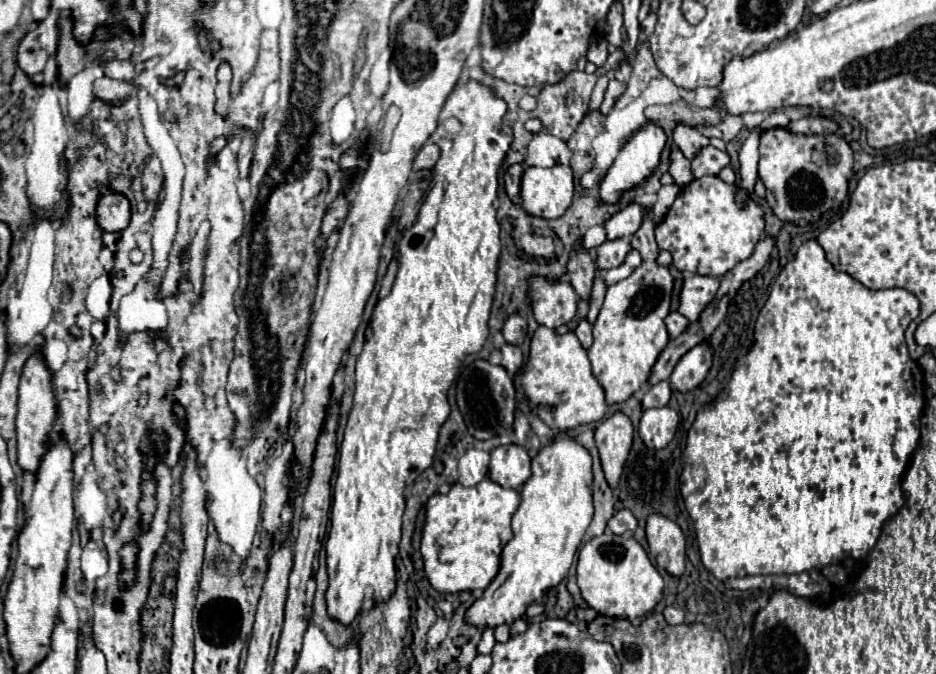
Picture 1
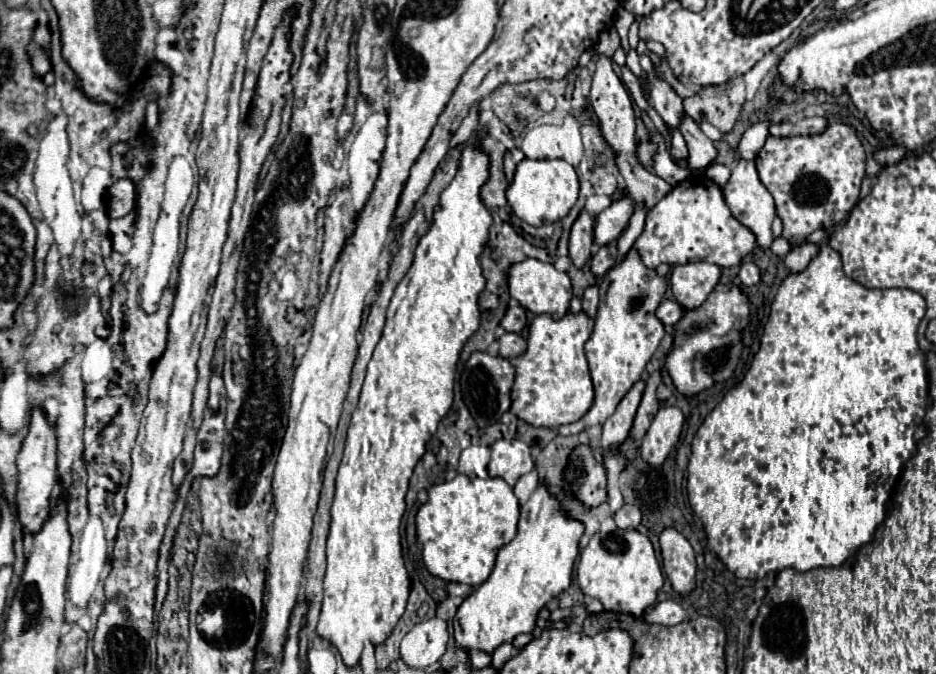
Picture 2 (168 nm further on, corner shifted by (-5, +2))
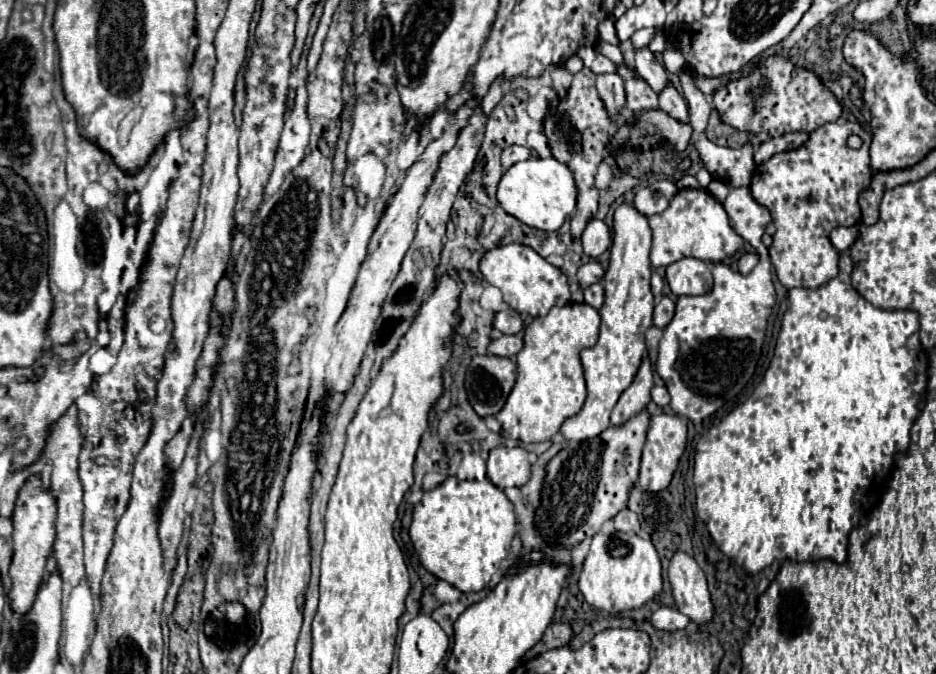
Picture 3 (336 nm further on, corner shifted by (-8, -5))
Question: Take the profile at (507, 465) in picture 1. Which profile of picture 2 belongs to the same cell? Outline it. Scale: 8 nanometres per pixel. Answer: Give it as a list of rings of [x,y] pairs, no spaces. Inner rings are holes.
[[[499,439],[491,445],[491,461],[487,465],[489,477],[501,477],[515,485],[517,479],[535,467],[529,445],[521,439]]]

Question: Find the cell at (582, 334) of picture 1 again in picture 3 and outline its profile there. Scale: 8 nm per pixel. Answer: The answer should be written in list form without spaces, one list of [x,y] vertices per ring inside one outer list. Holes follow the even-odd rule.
[[[596,282],[596,284],[592,284],[592,286],[588,286],[584,290],[584,302],[588,306],[596,308],[596,310],[602,306],[602,302],[604,302],[604,286],[602,286],[602,282]]]

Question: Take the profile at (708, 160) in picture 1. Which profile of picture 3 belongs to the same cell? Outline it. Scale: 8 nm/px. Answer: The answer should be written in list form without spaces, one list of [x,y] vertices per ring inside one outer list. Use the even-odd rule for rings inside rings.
[[[672,84],[668,86],[668,90],[662,90],[662,92],[660,92],[658,100],[660,100],[660,108],[662,108],[666,114],[670,114],[674,120],[678,120],[678,122],[682,122],[682,124],[688,124],[688,122],[690,122],[688,104],[686,104],[686,100],[678,94],[678,90],[676,90]]]

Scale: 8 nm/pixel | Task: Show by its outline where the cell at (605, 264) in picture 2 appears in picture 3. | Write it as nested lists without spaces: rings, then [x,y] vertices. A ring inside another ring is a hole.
[[[590,260],[590,262],[586,262],[586,264],[578,270],[580,286],[582,286],[582,288],[588,288],[588,286],[592,286],[594,282],[602,280],[604,274],[606,274],[604,266],[602,266],[598,260]]]

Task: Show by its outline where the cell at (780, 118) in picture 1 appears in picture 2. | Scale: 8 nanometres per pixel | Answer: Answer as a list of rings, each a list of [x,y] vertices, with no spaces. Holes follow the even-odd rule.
[[[763,121],[763,123],[751,125],[751,127],[743,133],[743,137],[741,137],[739,145],[737,145],[737,155],[739,155],[741,159],[747,159],[747,161],[755,159],[757,153],[759,153],[759,149],[765,145],[767,135],[769,135],[769,123]]]

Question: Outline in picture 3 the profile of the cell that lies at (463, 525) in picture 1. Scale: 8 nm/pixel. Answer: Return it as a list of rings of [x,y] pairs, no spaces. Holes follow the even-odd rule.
[[[446,478],[414,506],[410,538],[422,566],[462,592],[480,592],[502,568],[516,534],[514,504],[490,480]]]

